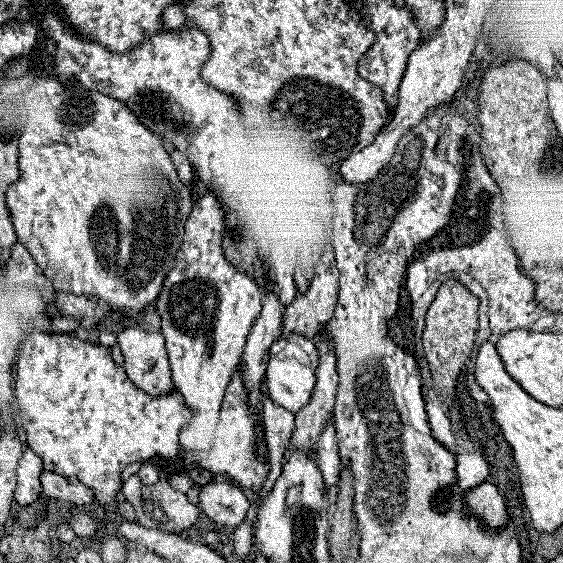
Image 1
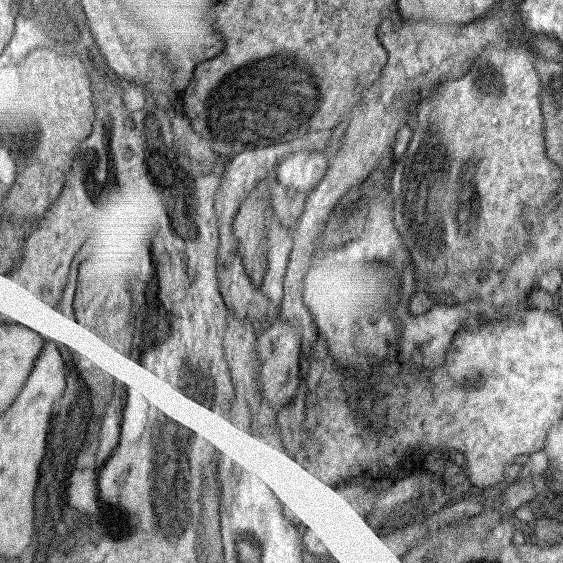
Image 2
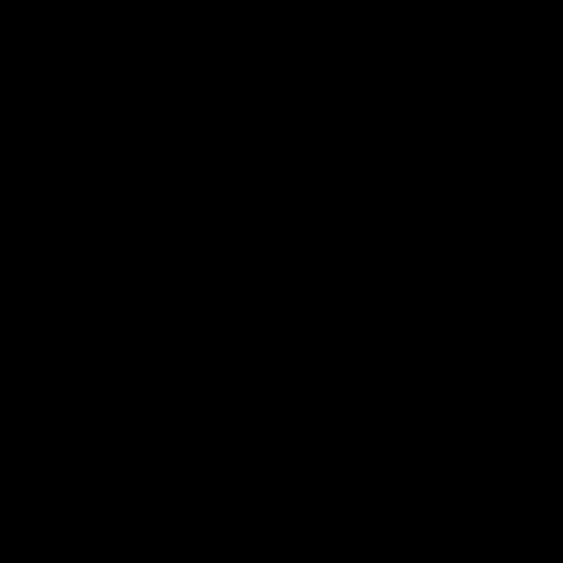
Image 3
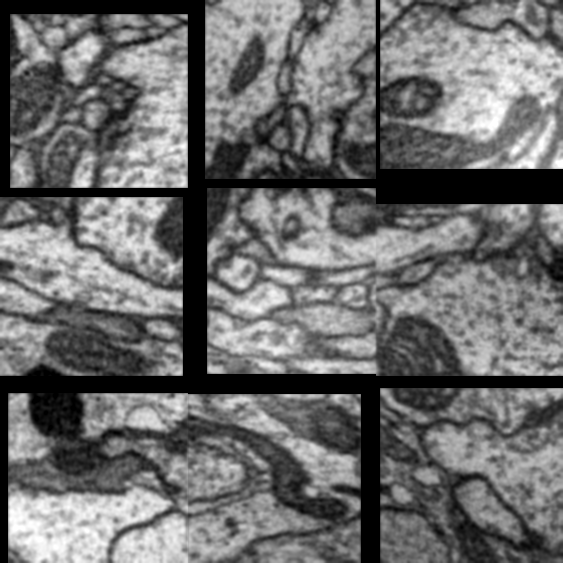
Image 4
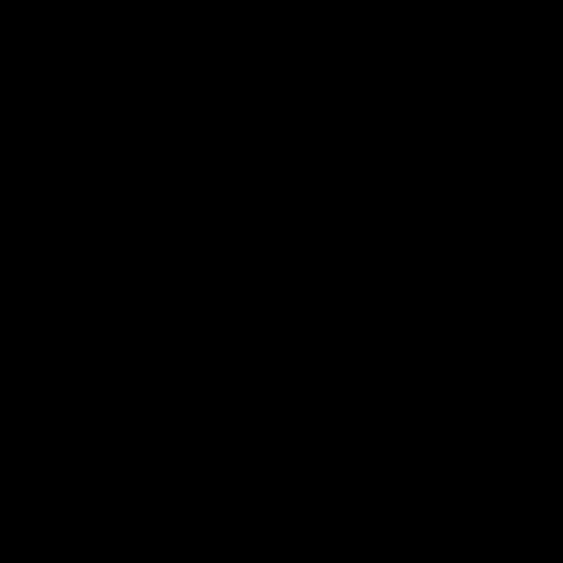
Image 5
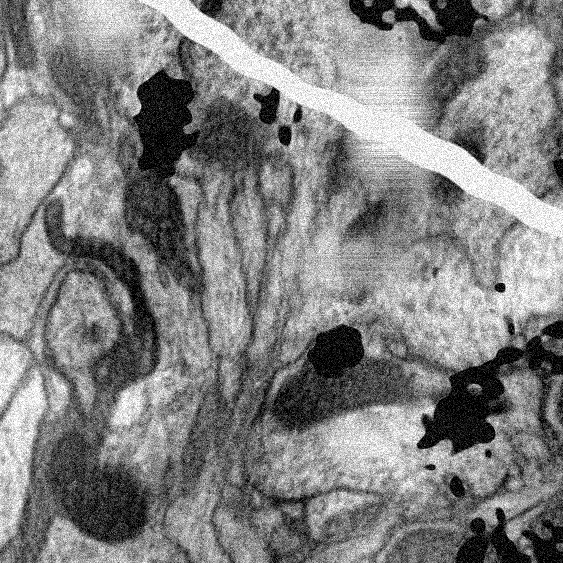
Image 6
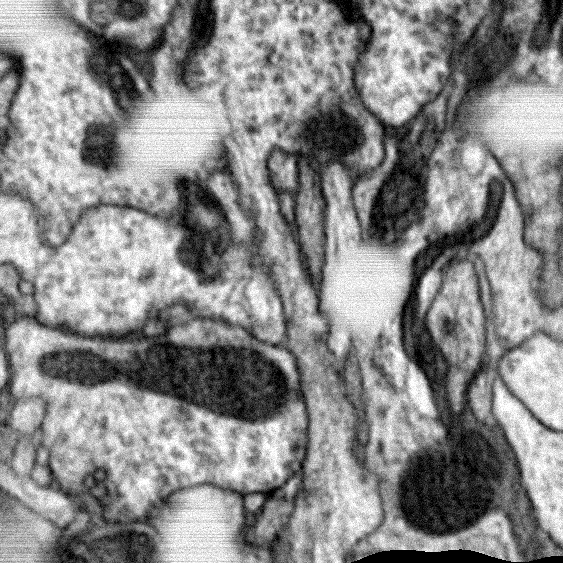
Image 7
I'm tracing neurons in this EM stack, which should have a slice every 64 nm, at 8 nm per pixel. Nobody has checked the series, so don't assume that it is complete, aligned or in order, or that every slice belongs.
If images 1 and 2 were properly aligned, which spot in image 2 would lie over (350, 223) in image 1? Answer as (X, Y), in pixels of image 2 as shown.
(201, 217)

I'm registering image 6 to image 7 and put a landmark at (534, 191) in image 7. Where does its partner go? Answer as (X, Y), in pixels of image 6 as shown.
(14, 216)

